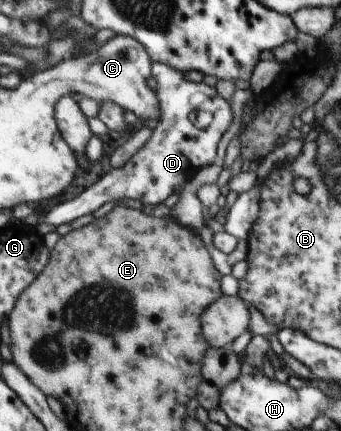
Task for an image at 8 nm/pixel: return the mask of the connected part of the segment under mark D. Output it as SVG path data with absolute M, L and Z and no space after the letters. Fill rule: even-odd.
M151 62L151 74L156 77L157 82L154 91L159 101L159 119L155 128L151 131L150 137L134 153L132 159L126 161L120 167L110 168L102 177L89 187L86 187L80 194L68 197L66 201L52 206L45 214L43 220L38 217L38 223L43 222L48 225L69 223L81 215L90 215L100 205L104 205L106 201L135 200L136 202L139 201L142 206L146 203L148 205L160 205L168 195L180 191L181 187L198 168L210 165L216 159L216 143L218 143L222 133L228 129L232 121L232 108L229 102L220 98L214 87L207 86L202 82L189 82L182 72L172 69L163 63ZM188 113L211 113L208 127L196 129L192 125L192 121L188 119Z

